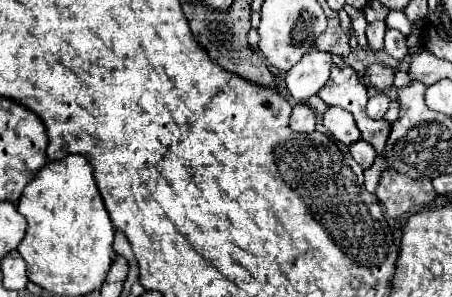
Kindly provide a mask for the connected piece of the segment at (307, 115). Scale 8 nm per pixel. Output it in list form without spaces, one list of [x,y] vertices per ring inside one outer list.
[[[307,104],[293,106],[293,114],[289,120],[289,128],[295,132],[313,132],[315,130],[315,112]]]

